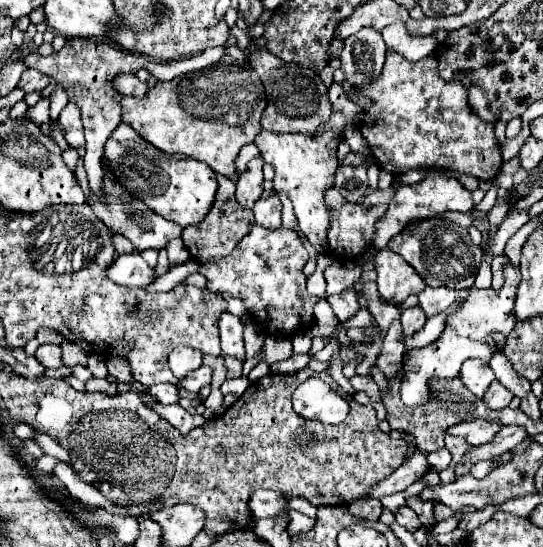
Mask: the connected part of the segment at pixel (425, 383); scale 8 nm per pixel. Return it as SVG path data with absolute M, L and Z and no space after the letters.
M506 257L506 263L502 265L502 275L504 275L504 285L500 289L494 289L494 287L470 289L470 295L464 299L462 307L458 307L446 317L446 327L436 341L432 341L422 349L406 351L404 377L400 385L400 395L406 405L414 407L414 405L426 403L430 399L432 379L454 379L458 377L460 365L466 359L478 357L488 363L492 355L500 349L494 341L494 335L498 333L508 335L516 325L514 301L516 301L516 289L520 285L520 267L512 265L512 261Z

